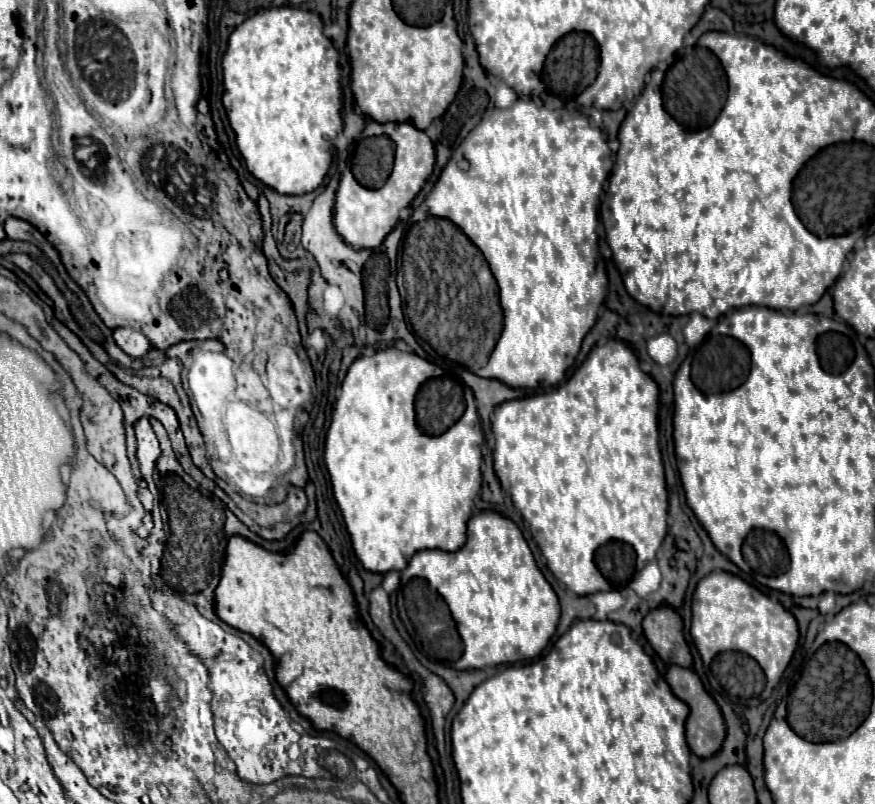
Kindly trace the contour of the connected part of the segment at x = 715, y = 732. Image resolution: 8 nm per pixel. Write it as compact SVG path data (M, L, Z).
M671 666L665 678L667 678L667 682L669 682L673 694L675 694L677 698L681 698L683 702L687 702L689 708L691 708L689 718L687 718L687 742L689 742L691 750L693 750L697 756L701 756L701 758L713 756L713 754L721 748L721 744L723 744L723 740L725 740L723 714L721 714L717 702L707 694L707 690L703 688L701 678L699 678L693 670L689 670L689 668Z

